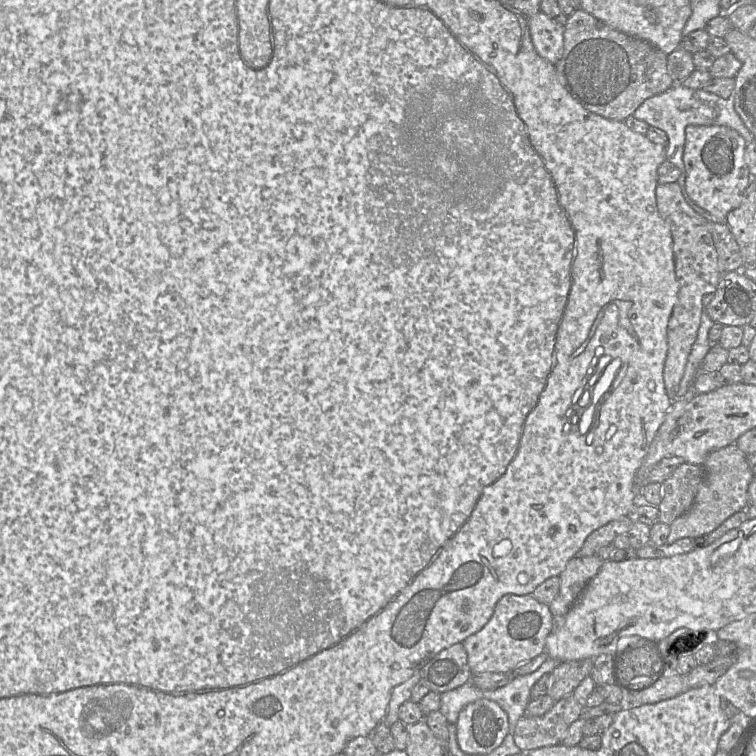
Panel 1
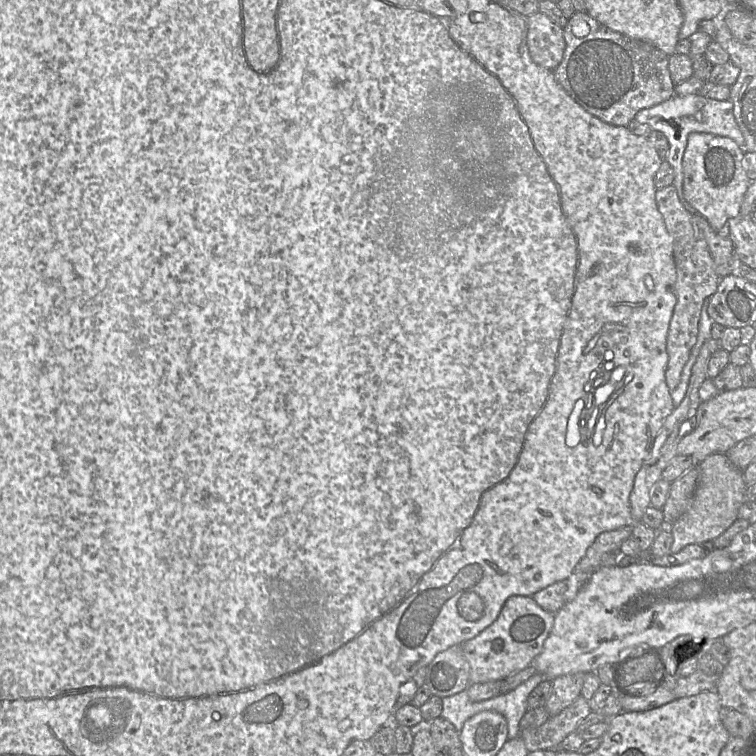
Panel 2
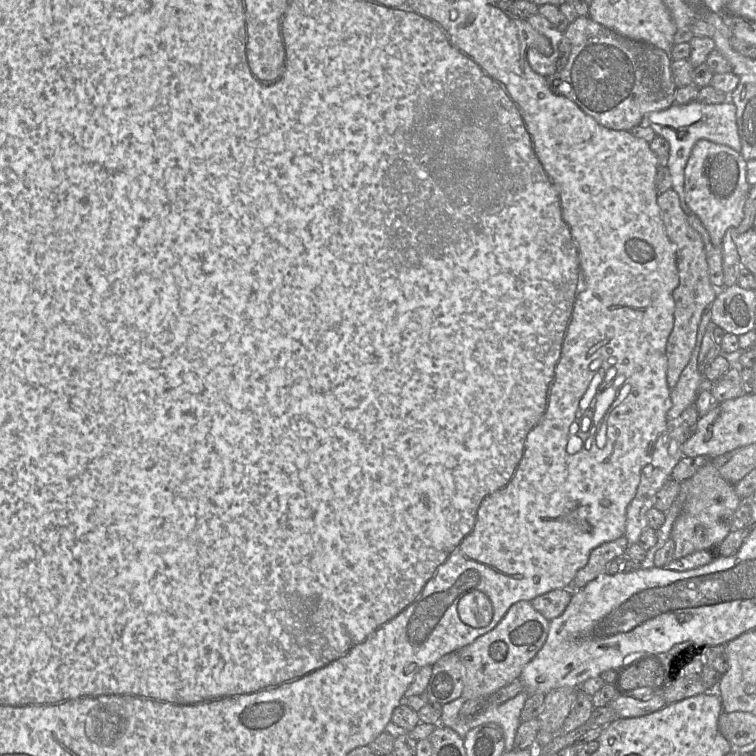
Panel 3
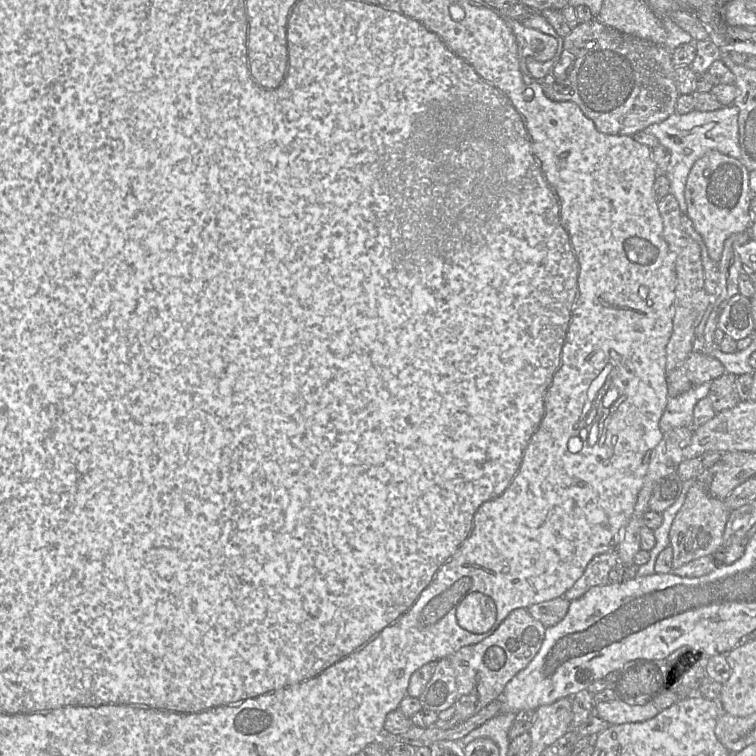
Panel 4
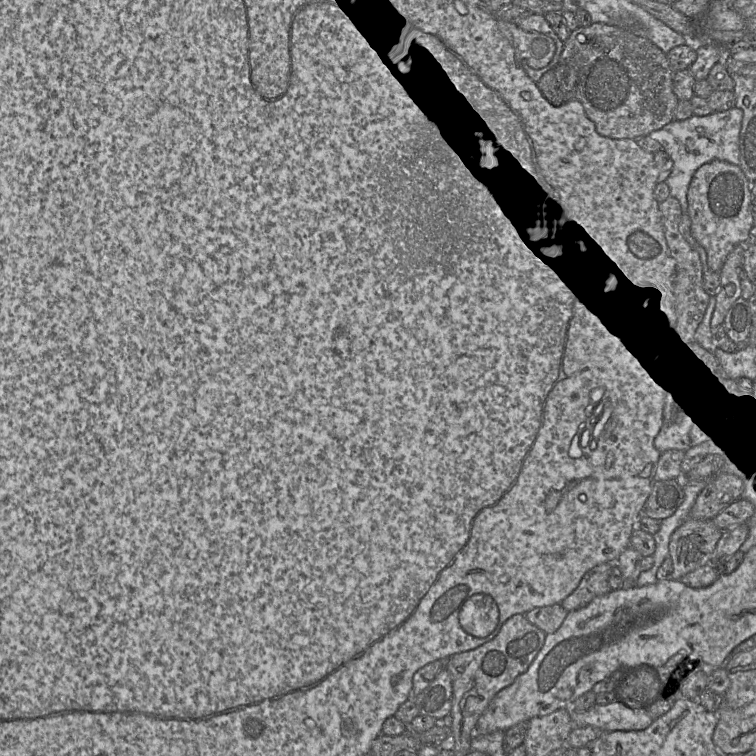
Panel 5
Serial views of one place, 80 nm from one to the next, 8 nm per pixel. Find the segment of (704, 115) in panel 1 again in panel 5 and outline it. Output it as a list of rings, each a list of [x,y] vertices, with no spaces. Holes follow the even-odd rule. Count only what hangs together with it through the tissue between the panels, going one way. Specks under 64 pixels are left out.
[[[737,107],[724,112],[714,112],[707,116],[695,116],[677,121],[673,120],[660,130],[649,134],[658,141],[673,161],[673,168],[666,180],[670,195],[676,198],[681,206],[682,214],[688,214],[687,193],[696,170],[713,160],[726,161],[740,165],[740,131],[743,111]]]

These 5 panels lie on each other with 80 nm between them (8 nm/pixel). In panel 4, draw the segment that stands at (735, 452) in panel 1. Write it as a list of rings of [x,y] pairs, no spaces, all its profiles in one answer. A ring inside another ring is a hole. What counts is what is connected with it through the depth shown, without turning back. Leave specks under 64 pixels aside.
[[[697,479],[689,489],[685,502],[675,516],[670,529],[670,545],[673,549],[673,569],[704,557],[711,556],[722,545],[726,521],[731,511],[724,500],[711,496],[705,488],[703,479]]]

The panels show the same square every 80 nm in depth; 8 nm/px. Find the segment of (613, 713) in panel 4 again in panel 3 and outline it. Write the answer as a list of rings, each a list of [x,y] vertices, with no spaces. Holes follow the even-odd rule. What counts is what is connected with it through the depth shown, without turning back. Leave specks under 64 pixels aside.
[[[619,692],[608,704],[619,718],[640,717],[658,711],[667,705],[661,692],[654,692],[648,699],[634,697],[633,693]]]

